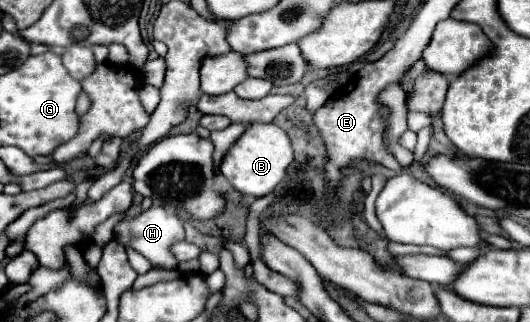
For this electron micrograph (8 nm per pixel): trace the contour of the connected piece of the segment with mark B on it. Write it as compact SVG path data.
M254 122L228 150L228 156L224 156L220 172L240 194L260 198L270 194L278 186L290 162L292 162L292 144L288 140L288 134L276 124Z

